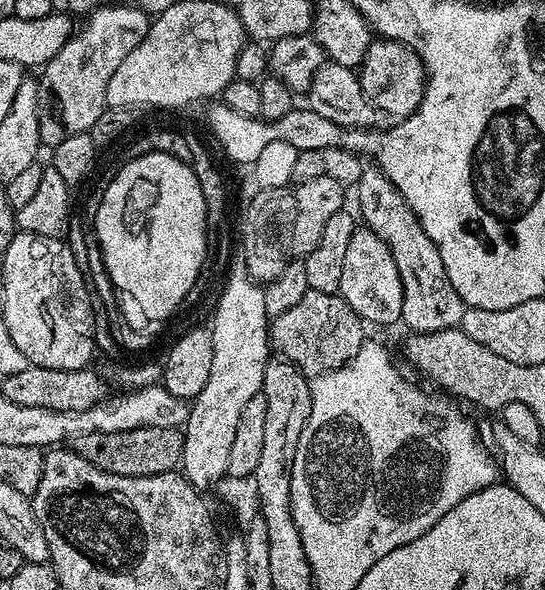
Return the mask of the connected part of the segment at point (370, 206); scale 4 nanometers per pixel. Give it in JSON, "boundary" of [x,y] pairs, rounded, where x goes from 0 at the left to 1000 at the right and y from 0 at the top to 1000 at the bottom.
{"boundary":[[[688,280],[675,281],[662,293],[655,322],[657,369],[684,395],[692,395],[699,408],[706,408],[714,429],[721,429],[721,442],[728,446],[728,463],[736,469],[739,492],[738,553],[747,553],[749,563],[772,568],[789,561],[815,561],[818,554],[842,554],[853,517],[846,503],[839,503],[839,490],[831,490],[817,463],[817,449],[809,442],[809,429],[802,429],[802,415],[787,408],[780,388],[765,375],[758,354],[750,354],[743,334],[736,334],[736,327],[714,307],[710,295]]]}

